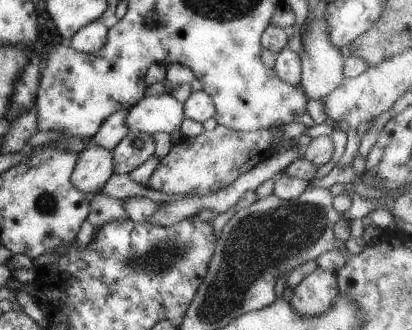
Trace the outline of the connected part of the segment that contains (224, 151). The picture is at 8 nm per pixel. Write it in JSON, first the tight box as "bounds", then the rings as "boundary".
{"bounds":[146,125,294,197],"boundary":[[[217,125],[214,130],[206,129],[196,137],[184,137],[178,144],[173,144],[170,152],[160,158],[146,187],[166,194],[176,194],[178,197],[185,194],[211,195],[230,186],[239,176],[276,152],[292,147],[294,139],[280,136],[278,128],[242,132]]]}

